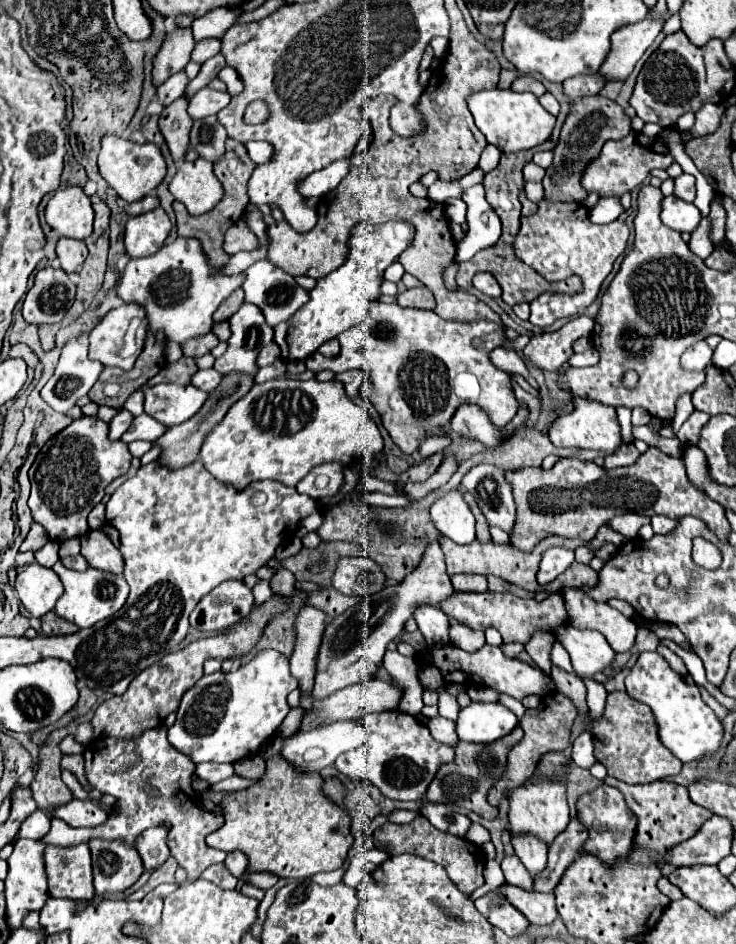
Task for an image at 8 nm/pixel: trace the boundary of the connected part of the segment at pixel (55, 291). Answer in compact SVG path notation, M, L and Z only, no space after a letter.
M42 268L34 286L28 290L22 316L28 324L58 324L68 314L76 298L76 286L68 280L68 274L60 268Z

